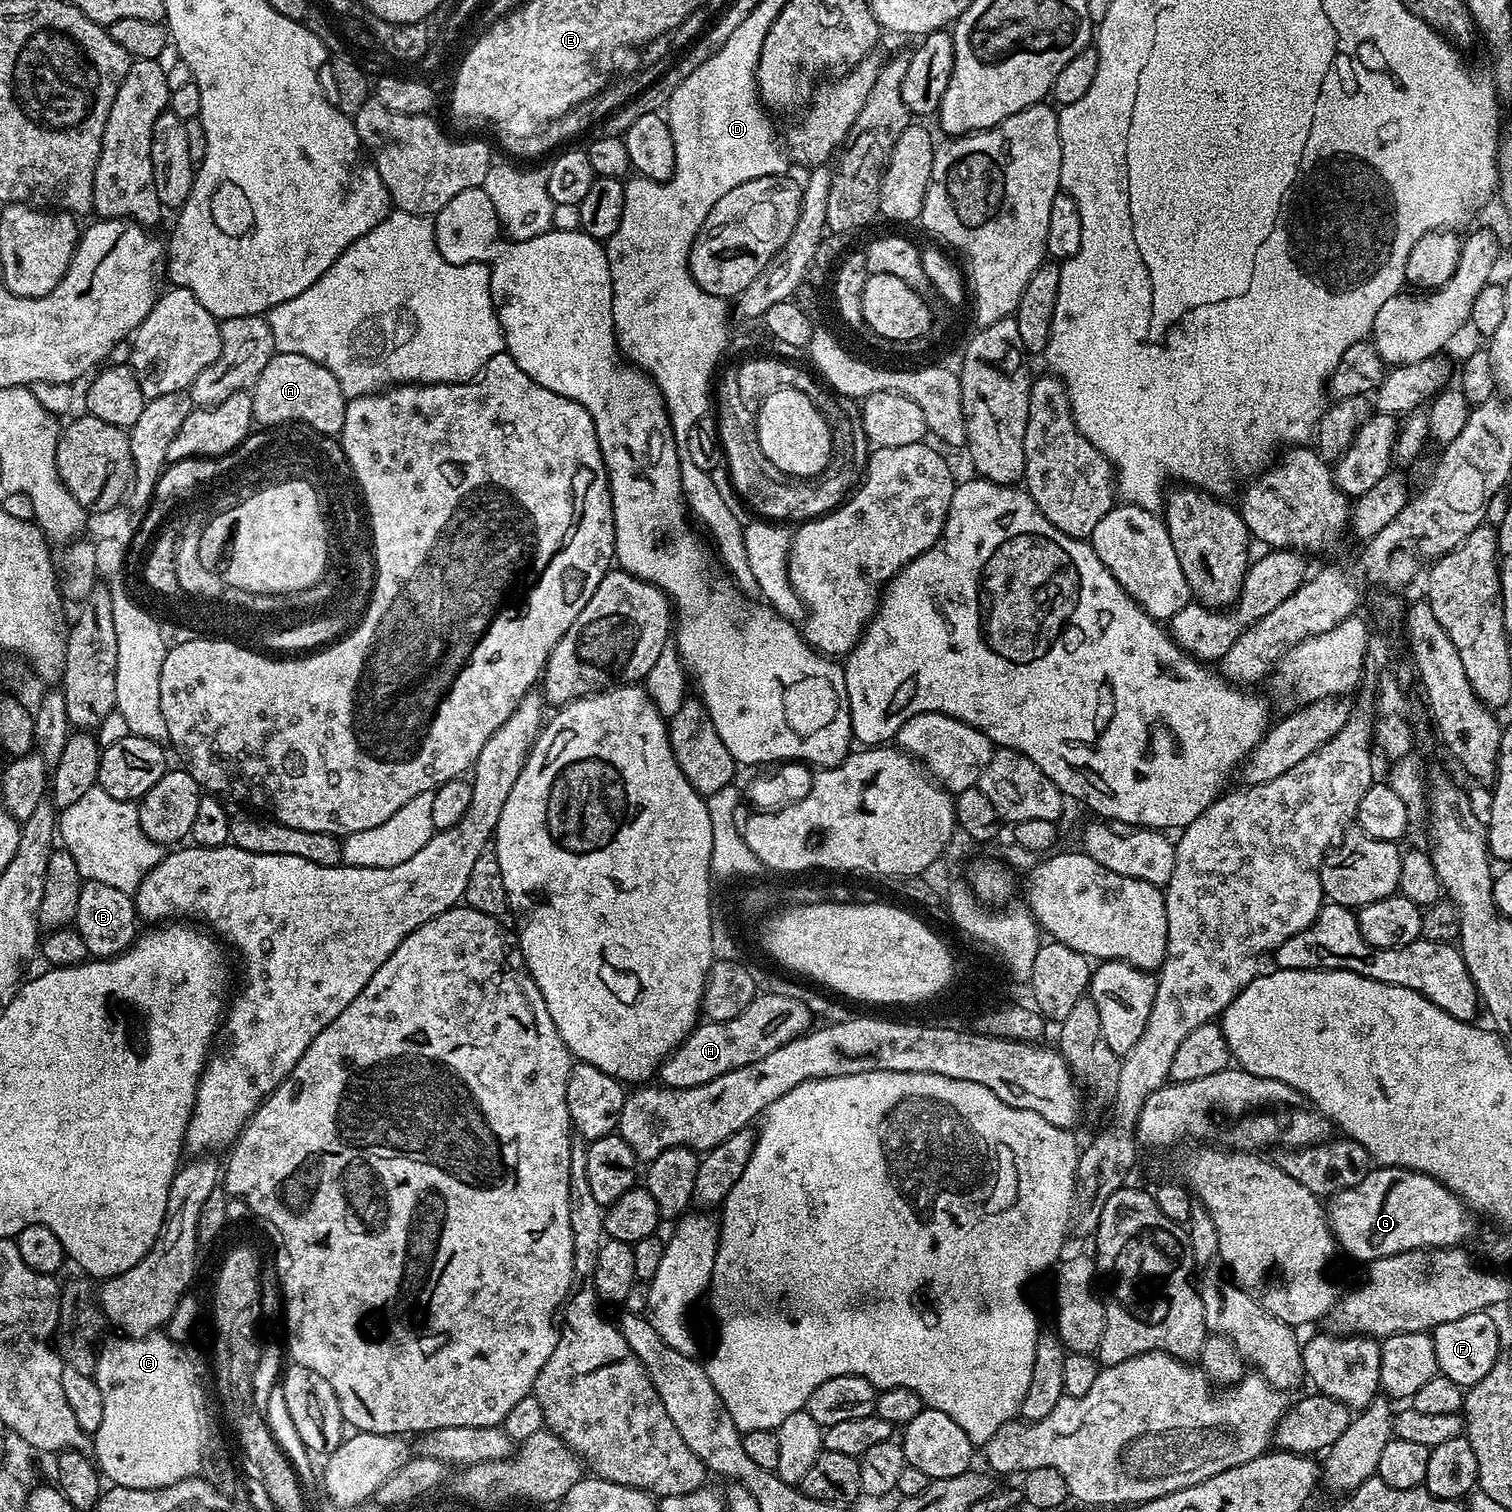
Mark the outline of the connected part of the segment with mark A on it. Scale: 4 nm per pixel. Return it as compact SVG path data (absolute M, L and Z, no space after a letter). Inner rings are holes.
M273 354L262 374L258 374L250 395L252 419L260 426L295 422L308 424L316 431L335 437L342 430L346 418L346 398L342 394L342 386L338 386L338 378L334 378L326 366L318 366L318 362L310 362L310 358L302 358L302 354Z

